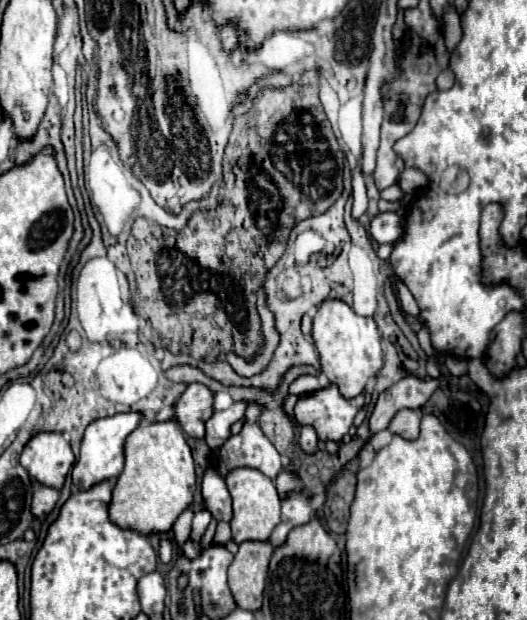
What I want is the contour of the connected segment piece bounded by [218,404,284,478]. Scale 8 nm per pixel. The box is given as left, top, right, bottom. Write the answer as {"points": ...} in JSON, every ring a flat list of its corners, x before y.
{"points":[[250,404,246,408,246,424,240,430,240,434,230,436,222,444,218,456,218,472,222,478,226,478,232,468,240,466,258,468,268,478,276,478,284,470,280,452,272,448,272,442,264,436,264,432,258,426,258,416,262,408,262,404]]}

